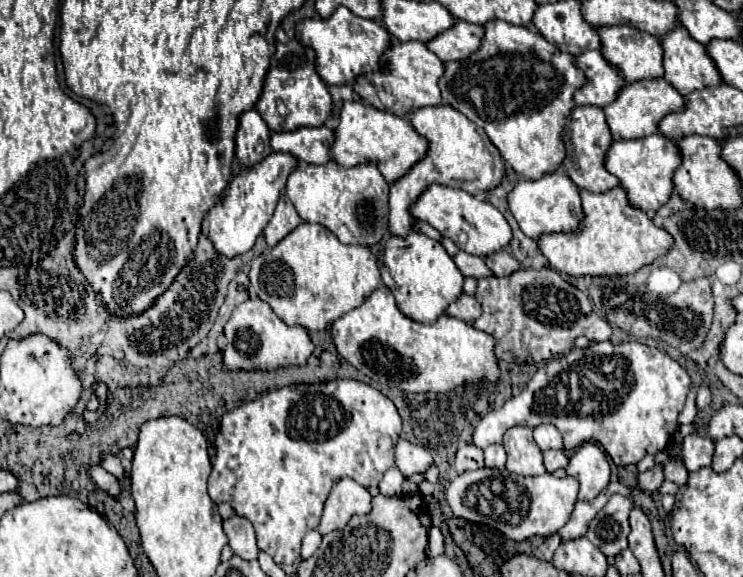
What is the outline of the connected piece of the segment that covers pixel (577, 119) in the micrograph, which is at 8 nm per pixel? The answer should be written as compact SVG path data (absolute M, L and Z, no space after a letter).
M577 106L573 112L573 118L567 122L565 130L567 130L565 138L569 142L573 142L573 156L563 160L561 170L565 170L579 188L589 190L589 192L607 192L607 190L619 186L619 178L615 178L605 168L605 154L607 154L613 138L611 138L603 110L599 106Z

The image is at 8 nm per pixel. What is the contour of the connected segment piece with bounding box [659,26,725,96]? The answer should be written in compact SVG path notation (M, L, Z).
M679 26L677 30L665 34L659 38L661 46L665 50L665 58L663 58L663 66L665 66L665 80L679 90L679 94L687 96L691 94L691 90L703 90L703 86L723 86L723 78L715 66L715 62L711 62L711 56L707 54L707 48L699 42L695 42L687 30L683 26Z

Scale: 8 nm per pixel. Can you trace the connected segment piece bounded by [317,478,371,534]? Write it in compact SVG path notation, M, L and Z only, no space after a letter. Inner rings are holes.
M343 478L333 486L325 502L321 524L317 530L319 534L341 530L343 526L347 526L351 516L369 512L371 512L371 494L367 492L367 488L363 488L351 478Z

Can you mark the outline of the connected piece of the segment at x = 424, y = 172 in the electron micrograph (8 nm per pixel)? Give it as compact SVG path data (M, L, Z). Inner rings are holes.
M451 106L421 108L421 110L413 110L409 120L411 120L413 128L431 142L431 148L421 162L417 162L395 184L391 184L389 230L397 238L407 238L407 234L413 232L417 218L409 212L409 208L417 202L419 194L423 194L423 190L427 190L431 184L461 188L473 196L481 196L481 194L497 188L505 180L505 174L507 174L505 160L501 158L499 150L495 150L495 156L493 156L485 142L485 132L481 128L477 128L475 122L471 122L459 110L455 110Z

